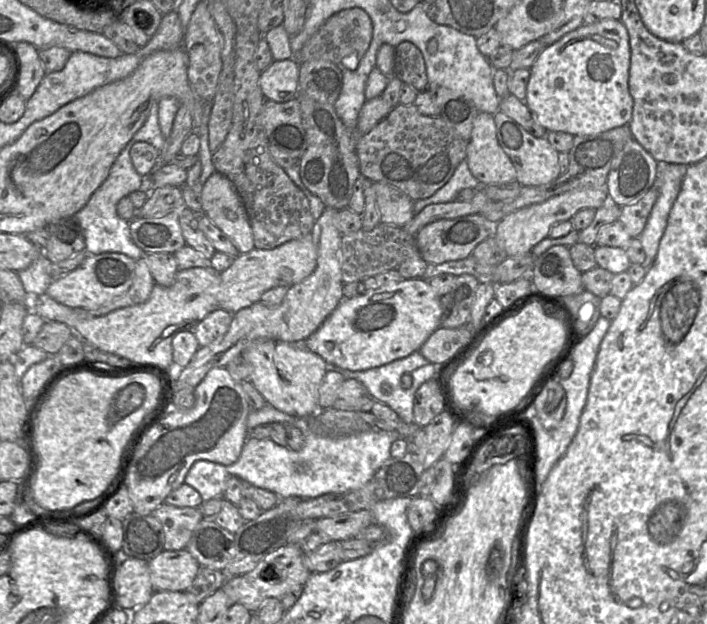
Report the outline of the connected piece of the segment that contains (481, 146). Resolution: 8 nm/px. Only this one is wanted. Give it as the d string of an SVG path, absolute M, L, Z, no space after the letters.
M479 112L474 118L465 160L482 185L516 181L515 167L497 139L494 114Z

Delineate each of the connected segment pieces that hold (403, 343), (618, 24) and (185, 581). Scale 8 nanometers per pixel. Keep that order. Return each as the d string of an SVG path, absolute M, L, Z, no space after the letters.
M423 278L403 279L365 294L343 298L303 345L321 356L328 366L364 371L418 351L440 326L440 296Z
M621 20L583 24L547 46L530 70L525 104L548 131L590 136L628 125L633 98L629 92L630 45Z
M163 550L148 561L151 583L155 591L187 591L200 568L186 550Z

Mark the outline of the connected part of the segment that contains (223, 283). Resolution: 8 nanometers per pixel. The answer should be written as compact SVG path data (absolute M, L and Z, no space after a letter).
M311 233L303 238L288 241L276 248L253 250L239 254L229 268L220 272L220 285L216 299L218 308L235 314L239 310L261 301L263 293L271 288L291 286L310 276L317 266L317 248Z

